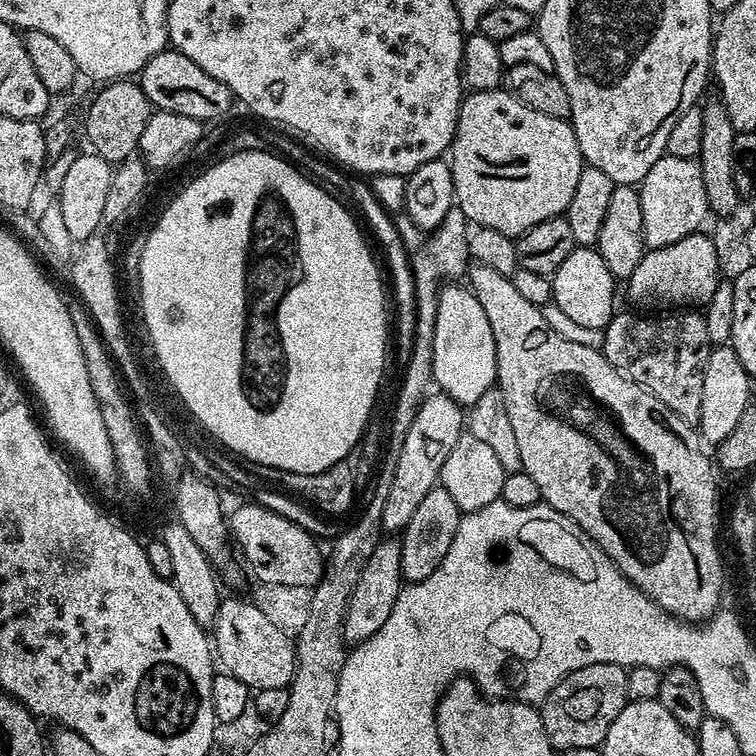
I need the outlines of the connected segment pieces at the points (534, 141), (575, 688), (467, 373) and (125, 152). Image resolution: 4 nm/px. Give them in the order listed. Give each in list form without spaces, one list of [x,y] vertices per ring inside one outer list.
[[[503,90],[469,91],[460,101],[456,133],[450,149],[450,167],[455,207],[460,208],[473,225],[498,230],[515,238],[530,230],[530,226],[546,222],[546,218],[565,215],[578,186],[578,174],[582,174],[585,166],[568,120],[538,114],[538,110],[530,110],[530,106],[518,102],[518,98]]]
[[[621,664],[582,666],[582,670],[574,670],[562,677],[539,709],[542,726],[553,748],[599,748],[604,743],[614,718],[618,718],[618,714],[622,714],[622,710],[630,703],[626,694],[627,677],[628,673]]]
[[[452,282],[440,289],[432,347],[432,378],[435,387],[440,387],[437,389],[454,403],[471,406],[496,384],[496,343],[482,302],[478,302],[471,287],[459,288],[456,284],[459,283]]]
[[[135,79],[114,80],[105,83],[101,88],[104,89],[88,104],[88,113],[84,116],[84,132],[88,135],[89,142],[92,143],[91,151],[115,166],[124,160],[133,159],[137,155],[142,130],[146,130],[146,122],[151,118],[154,109]]]

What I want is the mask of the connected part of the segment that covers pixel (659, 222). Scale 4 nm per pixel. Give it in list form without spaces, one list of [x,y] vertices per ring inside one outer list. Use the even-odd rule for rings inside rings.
[[[664,155],[650,166],[650,174],[638,185],[642,202],[642,230],[649,249],[670,246],[691,236],[701,227],[710,209],[706,202],[706,186],[702,186],[702,170],[696,158],[678,158]]]

